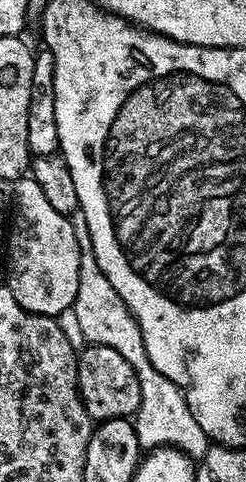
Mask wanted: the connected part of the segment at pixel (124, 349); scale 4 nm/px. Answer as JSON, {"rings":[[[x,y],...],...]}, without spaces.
{"rings":[[[80,211],[73,212],[69,219],[71,235],[79,247],[81,260],[77,298],[73,305],[75,324],[79,327],[79,332],[84,336],[87,344],[109,346],[109,350],[117,350],[117,354],[123,355],[125,362],[133,366],[133,374],[137,374],[137,382],[141,382],[141,406],[133,417],[140,449],[179,448],[185,455],[192,458],[203,457],[207,453],[209,441],[205,430],[197,426],[197,418],[193,418],[193,410],[184,389],[169,382],[169,378],[165,378],[165,374],[161,374],[155,369],[153,362],[149,362],[149,354],[145,354],[145,338],[141,338],[141,326],[137,326],[121,294],[113,290],[113,282],[105,278],[105,274],[101,274],[101,266],[97,266],[85,214]]]}

